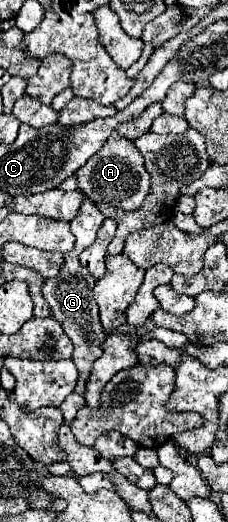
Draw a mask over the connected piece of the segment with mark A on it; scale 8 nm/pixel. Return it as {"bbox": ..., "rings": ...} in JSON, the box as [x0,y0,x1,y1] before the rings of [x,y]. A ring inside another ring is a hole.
{"bbox":[75,130,149,210],"rings":[[[115,130],[111,132],[109,140],[101,146],[101,150],[75,172],[75,178],[77,178],[77,188],[89,200],[107,202],[123,210],[137,210],[149,192],[149,174],[145,170],[141,152],[133,142],[129,142],[127,138],[121,138]]]}

